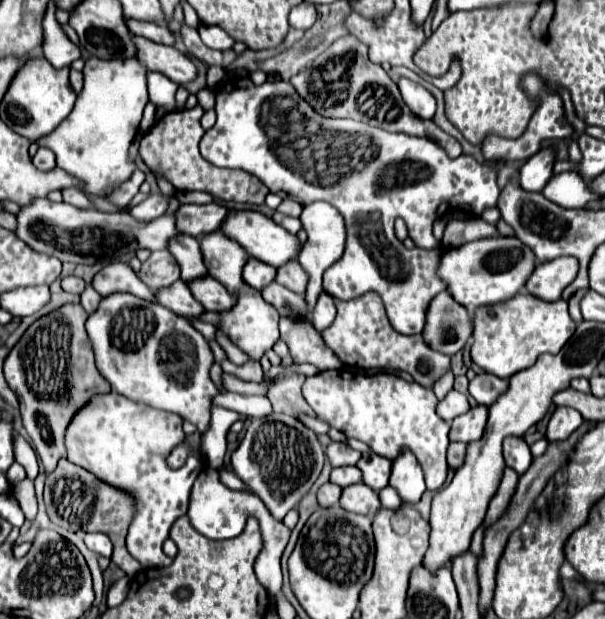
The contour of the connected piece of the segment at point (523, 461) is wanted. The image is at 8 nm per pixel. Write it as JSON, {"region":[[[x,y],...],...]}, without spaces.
{"region":[[[520,437],[504,439],[504,461],[506,461],[506,467],[514,469],[518,475],[524,475],[524,471],[532,463],[532,453],[530,453],[530,447],[524,443],[524,439]]]}

